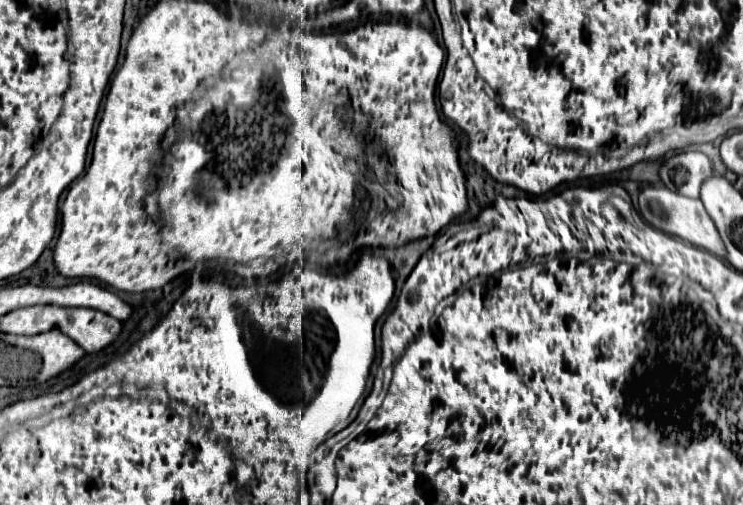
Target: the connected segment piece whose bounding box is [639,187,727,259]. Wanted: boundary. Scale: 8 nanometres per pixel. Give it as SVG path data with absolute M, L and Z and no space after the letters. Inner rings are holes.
M647 187L639 195L639 209L641 209L641 215L645 217L645 221L649 225L653 225L655 229L661 229L669 235L675 235L675 237L679 237L695 247L701 247L701 249L705 249L721 259L727 257L727 249L721 241L721 235L719 235L713 219L709 217L709 213L705 211L701 199L689 199L685 195L669 191L667 187Z

